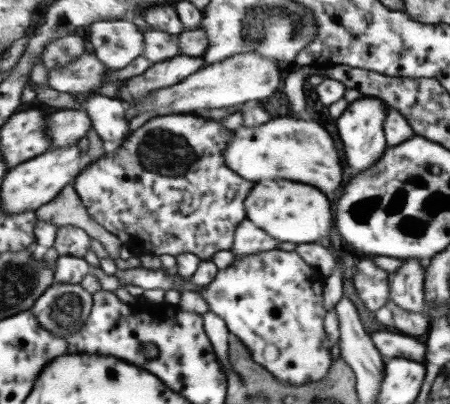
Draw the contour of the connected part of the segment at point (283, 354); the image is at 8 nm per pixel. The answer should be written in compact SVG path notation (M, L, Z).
M281 247L254 254L234 255L234 261L223 271L219 271L216 278L208 285L201 287L182 279L187 292L196 292L200 299L207 302L209 309L218 317L223 318L228 329L238 336L245 346L253 353L253 359L267 368L282 383L289 383L301 387L305 383L321 381L329 375L333 367L331 355L331 339L325 331L325 315L327 309L323 305L323 289L325 277L319 275L312 264L305 263L305 259L297 250L287 251Z

